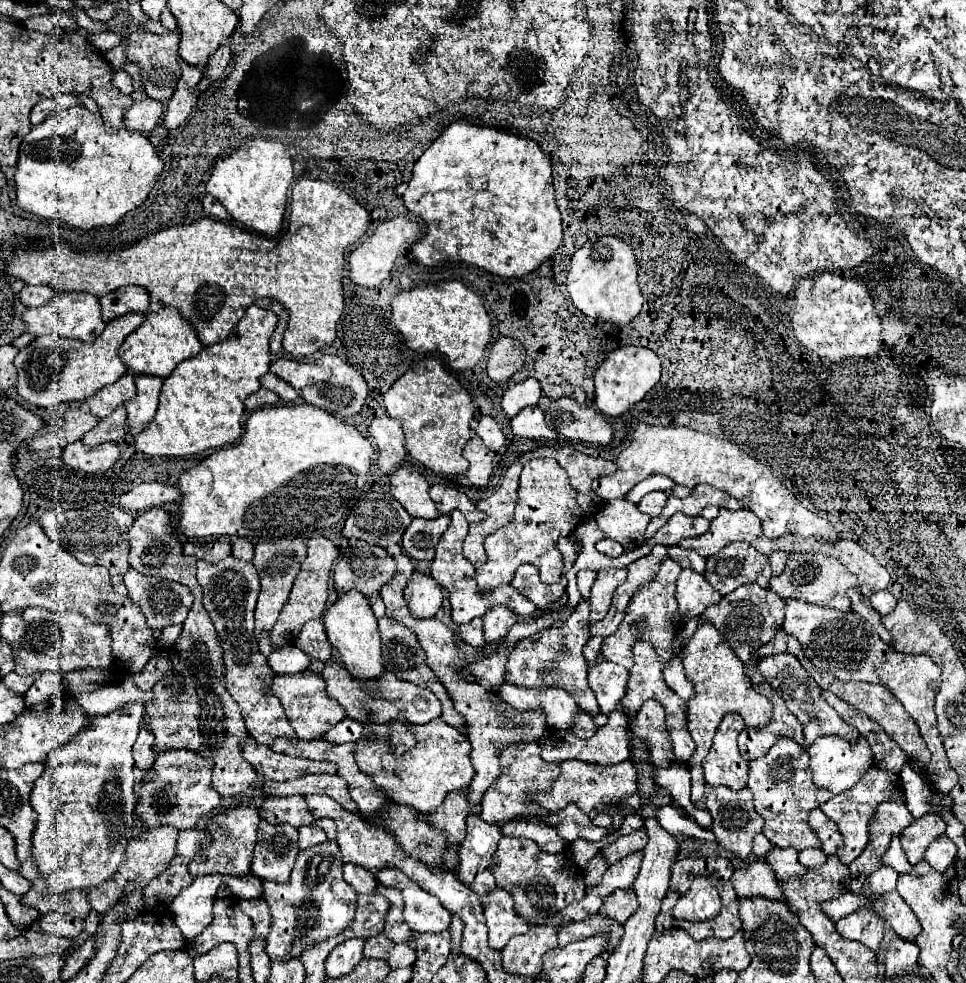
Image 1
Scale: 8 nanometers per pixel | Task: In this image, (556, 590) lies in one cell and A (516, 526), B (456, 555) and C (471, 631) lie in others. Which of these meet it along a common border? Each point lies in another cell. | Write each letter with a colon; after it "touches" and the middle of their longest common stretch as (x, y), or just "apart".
A: touches (521, 565)
B: touches (525, 596)
C: apart

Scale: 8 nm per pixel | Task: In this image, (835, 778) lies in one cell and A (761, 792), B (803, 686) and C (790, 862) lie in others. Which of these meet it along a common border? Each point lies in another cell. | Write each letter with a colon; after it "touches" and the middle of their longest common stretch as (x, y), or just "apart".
A: touches (811, 774)
B: touches (833, 735)
C: apart

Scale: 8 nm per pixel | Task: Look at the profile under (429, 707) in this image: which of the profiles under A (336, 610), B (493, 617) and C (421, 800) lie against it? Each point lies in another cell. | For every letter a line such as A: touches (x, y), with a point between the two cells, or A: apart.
A: touches (356, 678)
B: apart
C: touches (427, 721)

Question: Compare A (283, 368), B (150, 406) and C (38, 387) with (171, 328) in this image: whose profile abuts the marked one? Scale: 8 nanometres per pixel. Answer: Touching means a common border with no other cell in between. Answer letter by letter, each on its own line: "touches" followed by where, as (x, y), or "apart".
A: apart
B: touches (149, 375)
C: touches (124, 340)

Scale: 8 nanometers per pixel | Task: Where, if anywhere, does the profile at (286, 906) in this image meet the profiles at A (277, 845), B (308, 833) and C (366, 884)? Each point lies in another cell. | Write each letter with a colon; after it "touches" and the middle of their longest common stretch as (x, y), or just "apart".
A: touches (289, 875)
B: touches (313, 846)
C: touches (346, 881)

